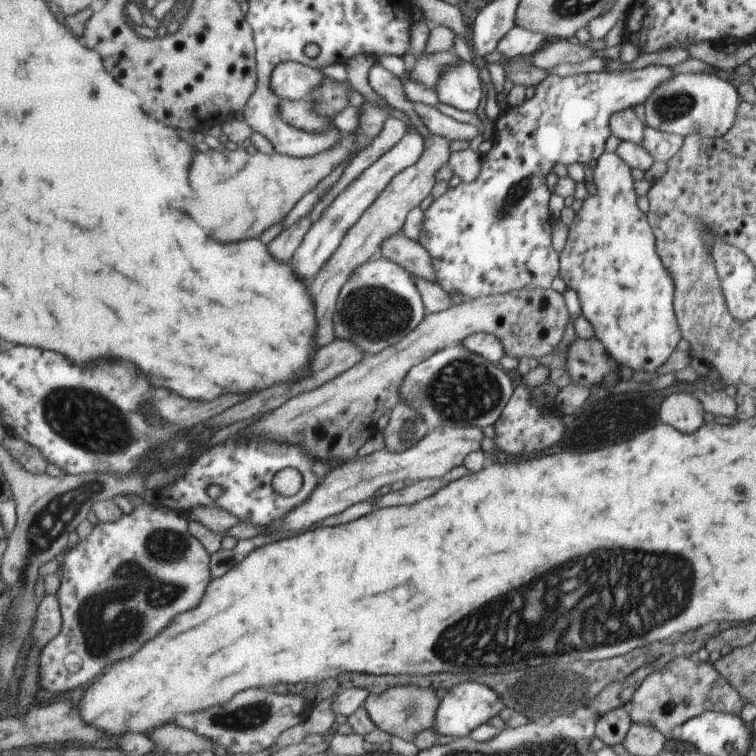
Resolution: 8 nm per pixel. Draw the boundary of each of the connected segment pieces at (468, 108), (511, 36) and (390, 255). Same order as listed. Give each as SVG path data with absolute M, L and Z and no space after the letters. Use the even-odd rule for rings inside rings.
M460 61L439 70L434 91L438 102L463 112L475 112L482 96L479 83L477 69L470 62Z
M511 27L495 48L502 59L515 61L518 58L527 59L533 55L548 40L543 34L535 34L519 27Z
M397 234L381 240L379 256L396 261L417 278L433 282L433 268L431 268L429 254L419 246L417 241L405 235Z

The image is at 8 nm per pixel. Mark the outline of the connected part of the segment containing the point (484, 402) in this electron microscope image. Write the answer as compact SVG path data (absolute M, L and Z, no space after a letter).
M455 343L442 348L413 364L399 384L399 400L419 412L427 432L441 426L449 428L485 428L500 418L501 411L511 399L511 380L497 363L483 360L469 352L465 345Z

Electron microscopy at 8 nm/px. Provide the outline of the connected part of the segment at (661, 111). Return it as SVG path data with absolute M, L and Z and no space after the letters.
M675 74L665 84L655 87L644 104L645 125L654 130L686 137L699 135L717 138L727 134L736 122L735 108L739 104L735 88L721 80L719 74Z

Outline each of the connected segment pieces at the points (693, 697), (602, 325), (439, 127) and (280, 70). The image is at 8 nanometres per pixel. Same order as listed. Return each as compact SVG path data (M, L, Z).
M695 656L675 657L659 671L647 674L626 705L634 723L652 725L666 738L670 737L675 726L702 712L726 712L739 716L743 706L743 700L737 691L729 686L725 677L722 677L712 664Z
M605 152L599 155L599 158L596 158L595 166L592 170L592 182L595 185L596 192L584 199L581 208L577 212L574 212L573 220L566 225L567 240L565 240L563 250L560 250L560 278L563 280L567 289L577 293L581 315L591 324L594 337L604 345L609 356L620 366L627 366L632 368L633 371L643 370L653 372L669 358L669 354L676 349L675 346L677 346L677 342L681 338L679 325L672 305L673 280L671 280L671 276L667 274L665 266L661 264L661 260L657 256L655 238L653 238L653 232L651 232L649 222L647 222L647 212L641 212L641 204L637 204L637 182L631 178L632 169L629 168L628 164L625 164L624 160L621 160L620 156L617 156L616 152Z
M411 102L411 108L430 134L441 136L445 140L471 142L478 134L477 128L473 124L455 121L441 114L434 106L427 106L421 102Z
M285 60L283 63L280 63L271 73L269 88L273 90L273 94L280 100L299 100L307 97L309 90L311 90L311 88L317 88L324 76L319 70L312 69L312 67L291 60Z

